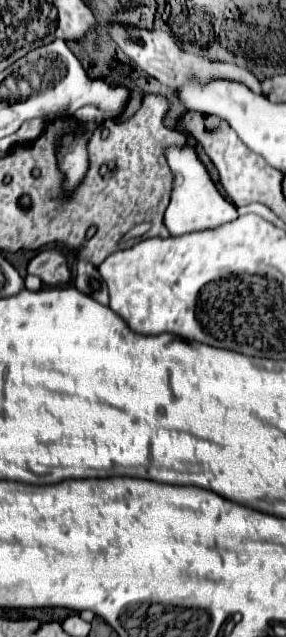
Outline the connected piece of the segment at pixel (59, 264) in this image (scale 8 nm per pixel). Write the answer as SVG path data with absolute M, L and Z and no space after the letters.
M45 250L37 254L29 262L27 272L39 276L45 286L61 286L67 284L71 278L71 272L65 264L65 256L61 254L61 250Z

